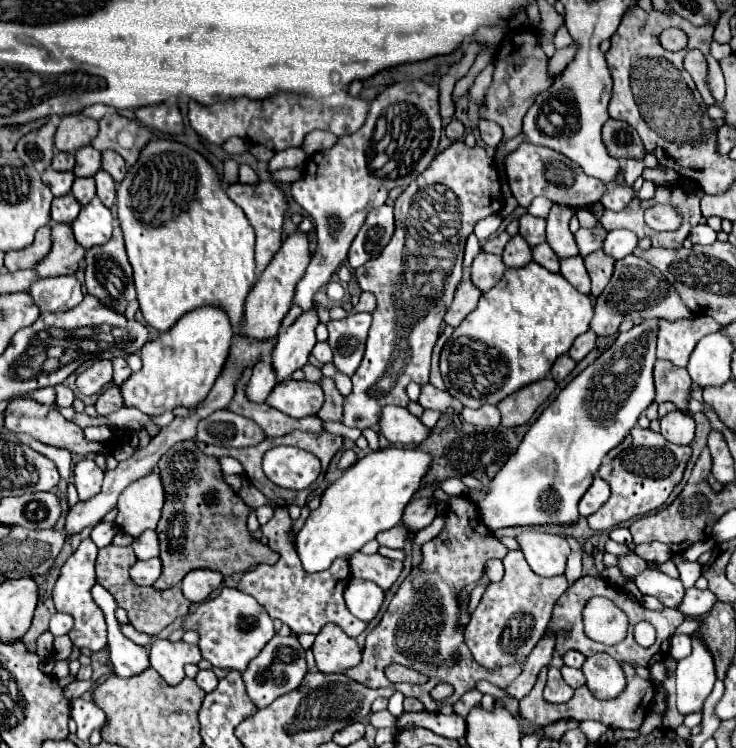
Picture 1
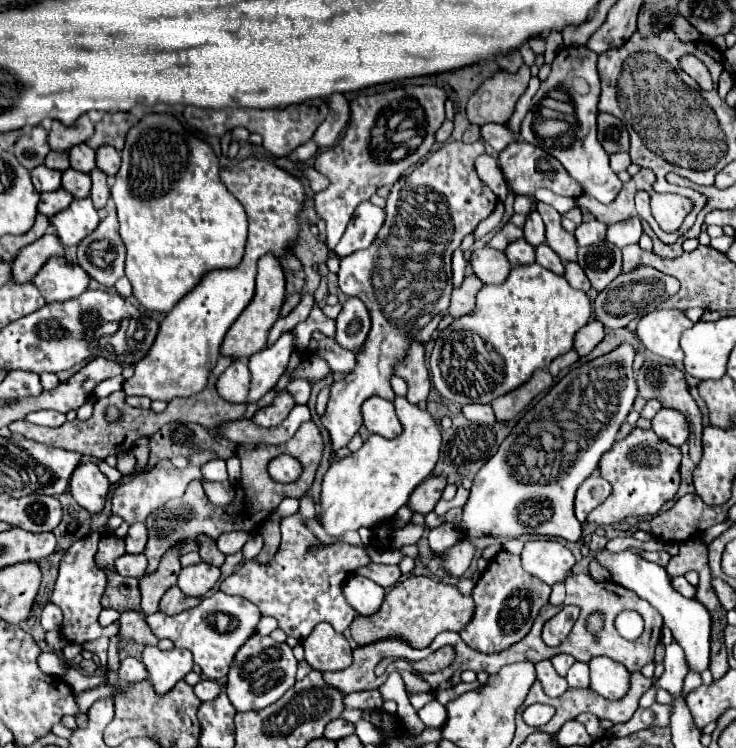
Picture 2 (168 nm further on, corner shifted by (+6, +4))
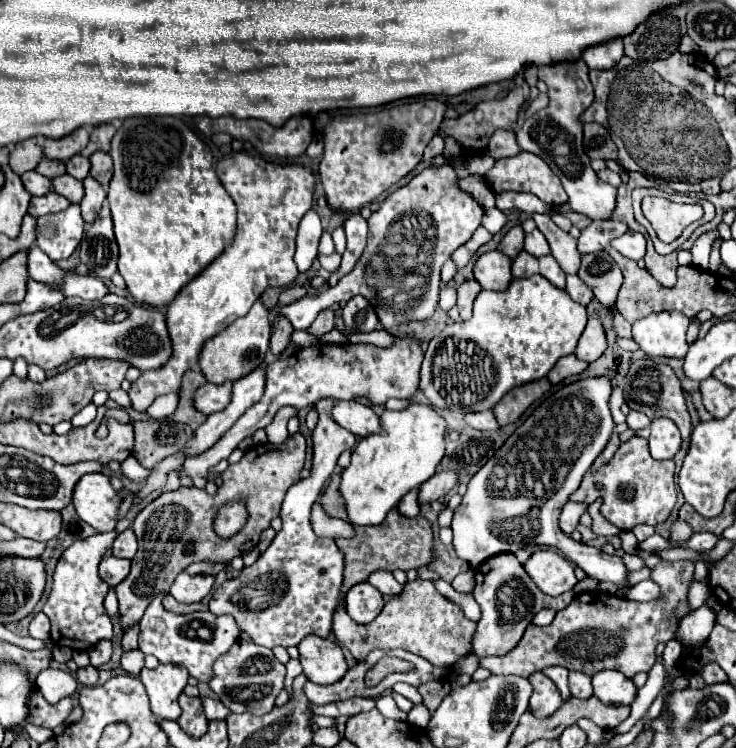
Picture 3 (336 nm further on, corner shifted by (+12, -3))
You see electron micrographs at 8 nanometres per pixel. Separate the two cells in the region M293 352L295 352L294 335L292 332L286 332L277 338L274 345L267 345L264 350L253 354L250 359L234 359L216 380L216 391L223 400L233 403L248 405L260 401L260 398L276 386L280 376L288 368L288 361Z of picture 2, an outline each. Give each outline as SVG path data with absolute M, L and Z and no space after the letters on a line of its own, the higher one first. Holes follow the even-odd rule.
M286 332L277 338L274 345L267 345L260 353L253 354L246 360L251 384L249 396L243 401L244 405L260 401L260 398L276 386L280 376L288 368L288 361L293 352L295 352L294 335L292 332Z
M234 359L216 380L216 391L223 400L243 403L249 396L250 370L245 359Z

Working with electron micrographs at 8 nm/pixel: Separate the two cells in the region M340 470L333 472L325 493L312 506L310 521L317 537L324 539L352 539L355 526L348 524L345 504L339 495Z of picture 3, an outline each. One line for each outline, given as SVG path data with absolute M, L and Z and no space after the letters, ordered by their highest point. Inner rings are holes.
M340 470L333 472L320 502L330 517L346 519L345 504L341 500L341 495L339 495L340 474Z
M320 500L312 506L310 521L317 537L324 539L352 539L356 535L355 526L346 519L330 517Z

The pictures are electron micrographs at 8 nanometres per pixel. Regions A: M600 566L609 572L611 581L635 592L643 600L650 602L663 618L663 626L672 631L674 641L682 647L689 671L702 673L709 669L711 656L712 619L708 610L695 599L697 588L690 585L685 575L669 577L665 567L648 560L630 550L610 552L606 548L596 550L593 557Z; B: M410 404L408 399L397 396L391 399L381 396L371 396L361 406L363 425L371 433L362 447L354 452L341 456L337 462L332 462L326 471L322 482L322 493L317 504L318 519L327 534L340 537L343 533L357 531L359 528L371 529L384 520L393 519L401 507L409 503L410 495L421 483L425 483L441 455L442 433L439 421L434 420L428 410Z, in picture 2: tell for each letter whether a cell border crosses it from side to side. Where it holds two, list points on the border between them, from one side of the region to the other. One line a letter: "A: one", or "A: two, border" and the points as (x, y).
A: two, border (669, 577), (669, 583), (676, 591), (686, 597), (693, 598)
B: two, border (392, 400), (391, 404), (398, 416), (401, 432), (391, 438), (379, 434), (371, 435)

